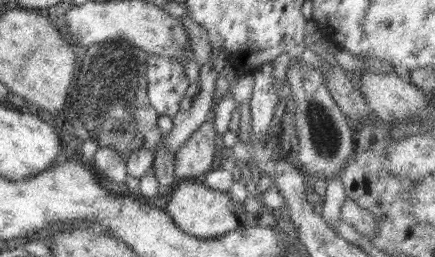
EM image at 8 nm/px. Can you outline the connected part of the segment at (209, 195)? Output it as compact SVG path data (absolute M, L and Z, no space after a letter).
M180 180L166 197L166 211L172 221L188 235L213 238L236 231L243 226L242 203L232 201L227 192L208 187L202 180Z

